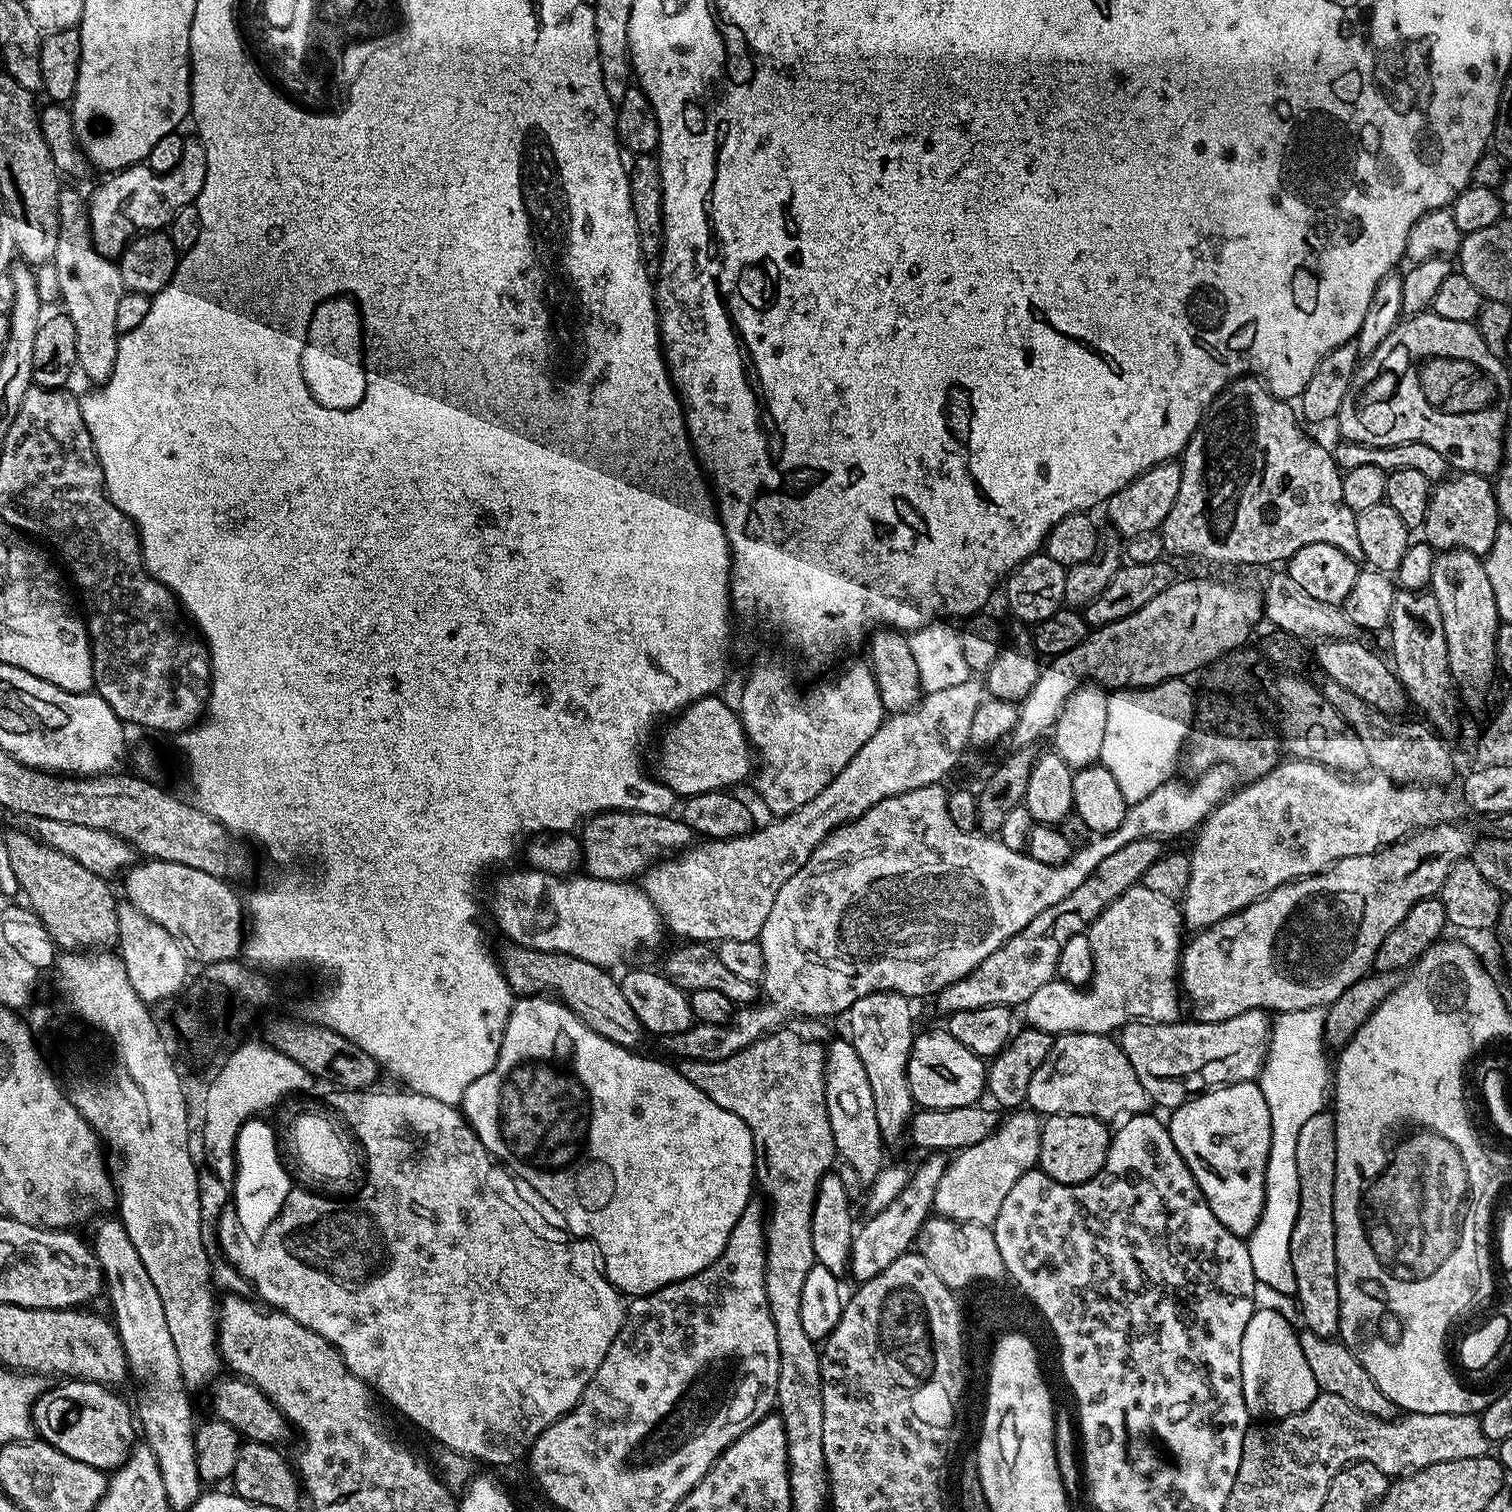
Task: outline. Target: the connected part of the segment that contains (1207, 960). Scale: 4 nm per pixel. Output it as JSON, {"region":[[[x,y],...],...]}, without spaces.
{"region":[[[1453,822],[1451,824],[1436,824],[1433,828],[1422,828],[1399,840],[1397,844],[1392,844],[1388,848],[1379,848],[1374,854],[1358,854],[1354,858],[1342,858],[1339,862],[1327,868],[1325,872],[1319,872],[1313,876],[1307,876],[1301,880],[1292,880],[1288,884],[1278,886],[1270,894],[1266,894],[1260,900],[1255,900],[1250,906],[1246,906],[1242,911],[1230,914],[1209,928],[1201,928],[1195,933],[1192,941],[1183,945],[1180,954],[1180,974],[1179,981],[1183,995],[1192,1003],[1192,1012],[1197,1021],[1201,1024],[1210,1022],[1226,1022],[1226,1018],[1238,1018],[1246,1010],[1263,1008],[1272,1014],[1281,1012],[1293,1012],[1294,1010],[1310,1010],[1311,1008],[1327,1009],[1328,1005],[1334,1003],[1354,982],[1358,982],[1362,977],[1369,975],[1374,954],[1378,954],[1378,946],[1382,946],[1382,938],[1398,926],[1410,914],[1410,906],[1414,902],[1422,902],[1426,898],[1436,896],[1439,893],[1442,882],[1446,882],[1446,874],[1460,860],[1469,859],[1472,855],[1472,848],[1478,839],[1468,828],[1463,828],[1463,823]]]}

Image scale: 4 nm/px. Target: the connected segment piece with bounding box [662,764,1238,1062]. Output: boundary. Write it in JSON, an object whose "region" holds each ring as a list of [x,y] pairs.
{"region":[[[1215,764],[1213,768],[1207,768],[1206,771],[1192,778],[1196,780],[1190,781],[1189,784],[1184,780],[1176,779],[1168,779],[1165,784],[1158,786],[1158,790],[1154,790],[1154,794],[1142,798],[1142,802],[1131,805],[1126,818],[1122,818],[1122,826],[1118,826],[1118,830],[1093,835],[1092,841],[1085,848],[1077,847],[1073,851],[1072,857],[1065,864],[1058,866],[1046,866],[1046,862],[1034,862],[1034,858],[1030,858],[1024,852],[1010,850],[1010,846],[1003,844],[999,838],[985,838],[976,832],[958,830],[958,826],[954,826],[954,818],[950,818],[948,792],[943,783],[922,786],[918,790],[910,790],[906,794],[888,796],[882,802],[870,806],[870,810],[866,810],[866,814],[862,814],[858,819],[844,824],[841,828],[835,828],[817,846],[814,854],[810,854],[806,866],[802,866],[802,870],[798,870],[798,874],[794,874],[794,878],[790,878],[790,882],[786,882],[786,886],[782,886],[782,890],[778,890],[778,894],[770,906],[770,915],[766,917],[766,926],[762,926],[758,937],[764,959],[762,992],[763,995],[764,992],[768,995],[768,1001],[765,1004],[757,1003],[755,1006],[737,1007],[727,1024],[696,1022],[682,1034],[670,1034],[663,1037],[662,1044],[664,1044],[665,1050],[670,1055],[676,1056],[677,1061],[718,1062],[722,1058],[730,1058],[730,1054],[750,1046],[761,1036],[773,1031],[777,1026],[783,1025],[780,1023],[783,1022],[784,1016],[836,1016],[839,1012],[841,1015],[847,1013],[848,1009],[854,1006],[854,1002],[858,1002],[858,998],[866,998],[866,994],[874,994],[875,992],[897,992],[909,998],[928,995],[931,997],[946,986],[966,978],[966,974],[970,974],[979,964],[986,962],[986,958],[990,958],[990,954],[994,954],[994,950],[998,950],[998,946],[1002,946],[1007,940],[1014,938],[1014,934],[1018,934],[1026,926],[1030,926],[1030,922],[1034,922],[1034,918],[1038,918],[1038,914],[1042,914],[1042,910],[1050,910],[1050,906],[1054,906],[1058,902],[1062,902],[1062,898],[1074,894],[1074,890],[1078,890],[1078,886],[1082,886],[1082,882],[1086,882],[1086,878],[1090,878],[1090,874],[1094,874],[1094,870],[1098,870],[1099,864],[1106,858],[1110,858],[1110,854],[1122,850],[1122,846],[1130,846],[1130,842],[1138,842],[1142,838],[1169,838],[1168,836],[1184,836],[1187,832],[1189,834],[1195,833],[1204,823],[1204,819],[1221,802],[1232,795],[1238,784],[1235,771],[1226,764]]]}

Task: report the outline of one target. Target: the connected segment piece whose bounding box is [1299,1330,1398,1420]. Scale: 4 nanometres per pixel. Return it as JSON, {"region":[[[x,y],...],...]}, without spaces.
{"region":[[[1307,1330],[1299,1333],[1302,1355],[1306,1358],[1306,1363],[1314,1373],[1314,1382],[1320,1392],[1338,1394],[1338,1398],[1345,1400],[1354,1410],[1362,1410],[1362,1414],[1370,1414],[1374,1418],[1391,1420],[1397,1415],[1398,1409],[1382,1390],[1378,1390],[1378,1382],[1366,1374],[1362,1362],[1353,1352],[1339,1339],[1331,1336],[1319,1336]]]}

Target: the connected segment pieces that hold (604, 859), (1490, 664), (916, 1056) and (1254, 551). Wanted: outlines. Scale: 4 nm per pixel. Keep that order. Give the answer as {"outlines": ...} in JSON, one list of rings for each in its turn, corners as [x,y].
{"outlines":[[[[599,812],[596,816],[589,816],[578,836],[583,871],[603,880],[628,882],[639,877],[653,864],[679,853],[693,843],[692,828],[686,826],[683,819],[676,817],[675,820],[674,817],[672,814],[659,816],[641,812]]],[[[1461,548],[1437,551],[1430,591],[1438,598],[1442,630],[1446,630],[1448,669],[1452,671],[1453,681],[1462,689],[1463,699],[1465,696],[1476,708],[1480,704],[1479,690],[1491,682],[1492,671],[1495,673],[1498,668],[1496,636],[1502,625],[1494,602],[1494,586],[1490,586],[1483,559]]],[[[947,1030],[919,1033],[912,1041],[908,1081],[912,1099],[921,1109],[979,1105],[986,1092],[986,1064]]],[[[1239,376],[1232,383],[1226,385],[1219,394],[1213,398],[1208,406],[1207,412],[1200,419],[1200,425],[1194,430],[1194,434],[1190,438],[1190,442],[1186,445],[1182,453],[1182,463],[1180,464],[1180,473],[1182,474],[1182,486],[1178,486],[1178,498],[1174,498],[1174,506],[1170,506],[1170,514],[1166,514],[1163,524],[1158,529],[1159,536],[1164,543],[1164,551],[1169,557],[1172,556],[1193,556],[1196,560],[1209,560],[1212,564],[1272,564],[1268,566],[1276,566],[1279,562],[1286,562],[1298,550],[1302,550],[1302,546],[1310,546],[1314,542],[1326,542],[1326,546],[1338,546],[1338,550],[1342,550],[1342,554],[1346,554],[1350,559],[1360,562],[1364,560],[1362,554],[1362,546],[1358,542],[1358,526],[1356,525],[1356,513],[1350,510],[1350,506],[1346,506],[1346,498],[1342,498],[1342,469],[1336,464],[1336,457],[1331,451],[1328,452],[1316,440],[1311,440],[1306,433],[1300,432],[1301,421],[1298,419],[1298,412],[1289,401],[1279,400],[1275,394],[1265,386],[1263,379],[1255,376]]]]}

